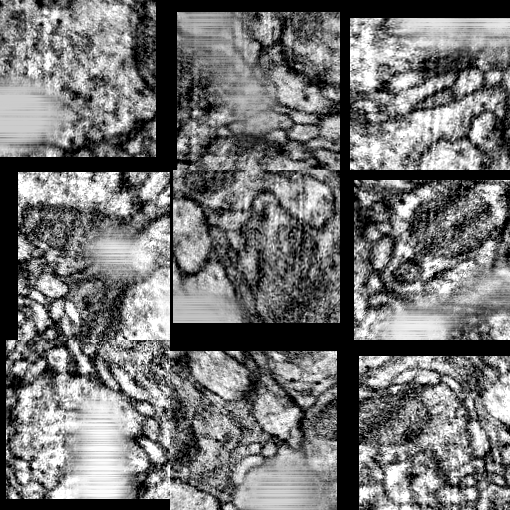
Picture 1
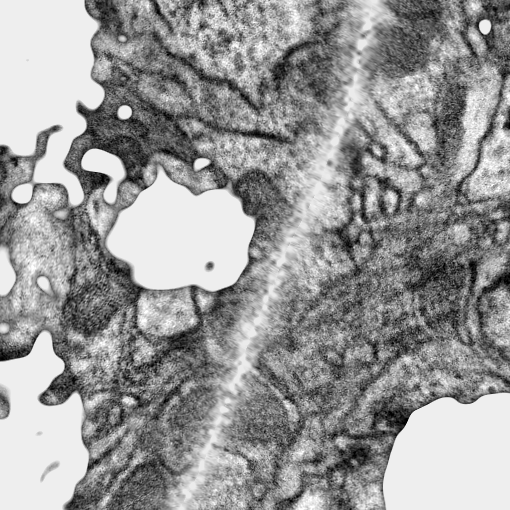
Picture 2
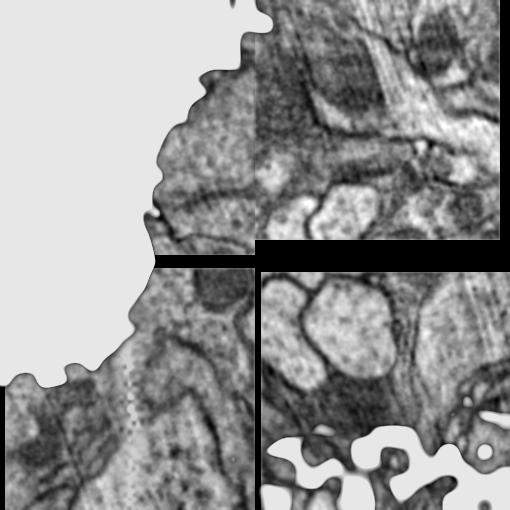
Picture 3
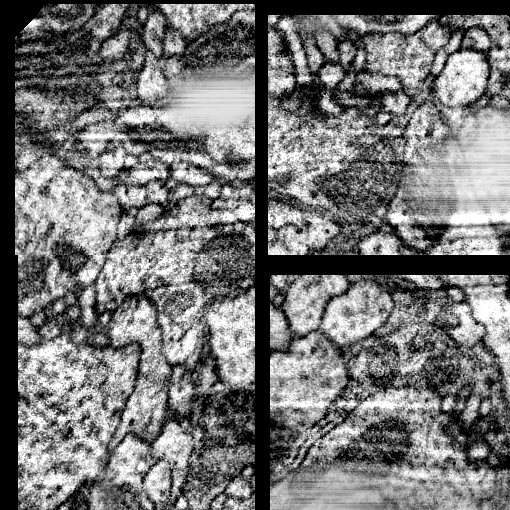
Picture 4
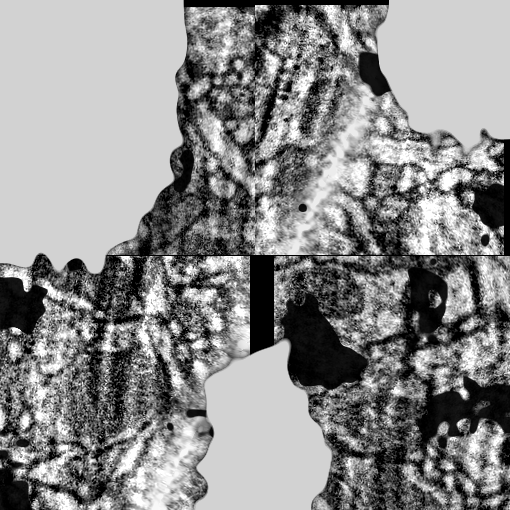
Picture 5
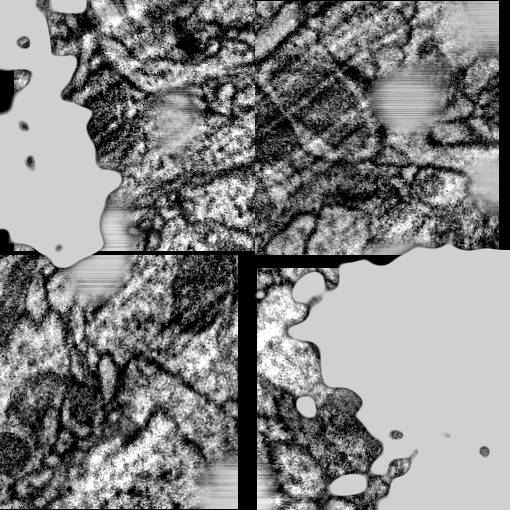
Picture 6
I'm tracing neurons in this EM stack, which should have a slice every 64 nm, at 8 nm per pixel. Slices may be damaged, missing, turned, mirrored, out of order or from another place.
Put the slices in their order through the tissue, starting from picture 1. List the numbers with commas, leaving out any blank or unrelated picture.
1, 5, 2, 6, 3, 4

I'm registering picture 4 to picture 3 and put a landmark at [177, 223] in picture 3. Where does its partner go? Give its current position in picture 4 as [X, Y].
[227, 192]

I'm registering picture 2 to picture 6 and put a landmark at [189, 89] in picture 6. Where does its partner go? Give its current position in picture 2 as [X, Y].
[382, 368]

